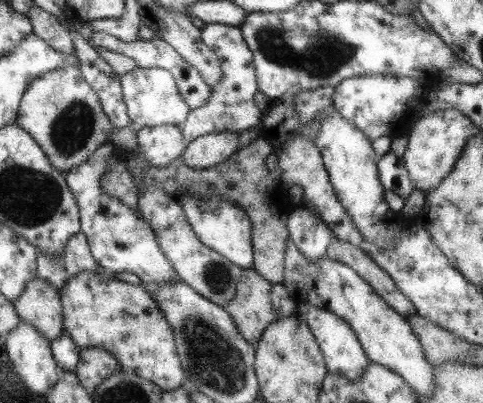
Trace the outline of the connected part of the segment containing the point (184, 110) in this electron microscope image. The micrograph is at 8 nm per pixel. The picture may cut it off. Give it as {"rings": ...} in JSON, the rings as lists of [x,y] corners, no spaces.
{"rings":[[[135,67],[127,74],[120,76],[122,93],[126,101],[128,118],[137,128],[154,128],[163,125],[181,127],[189,116],[189,105],[180,95],[175,79],[170,71],[161,68]]]}

